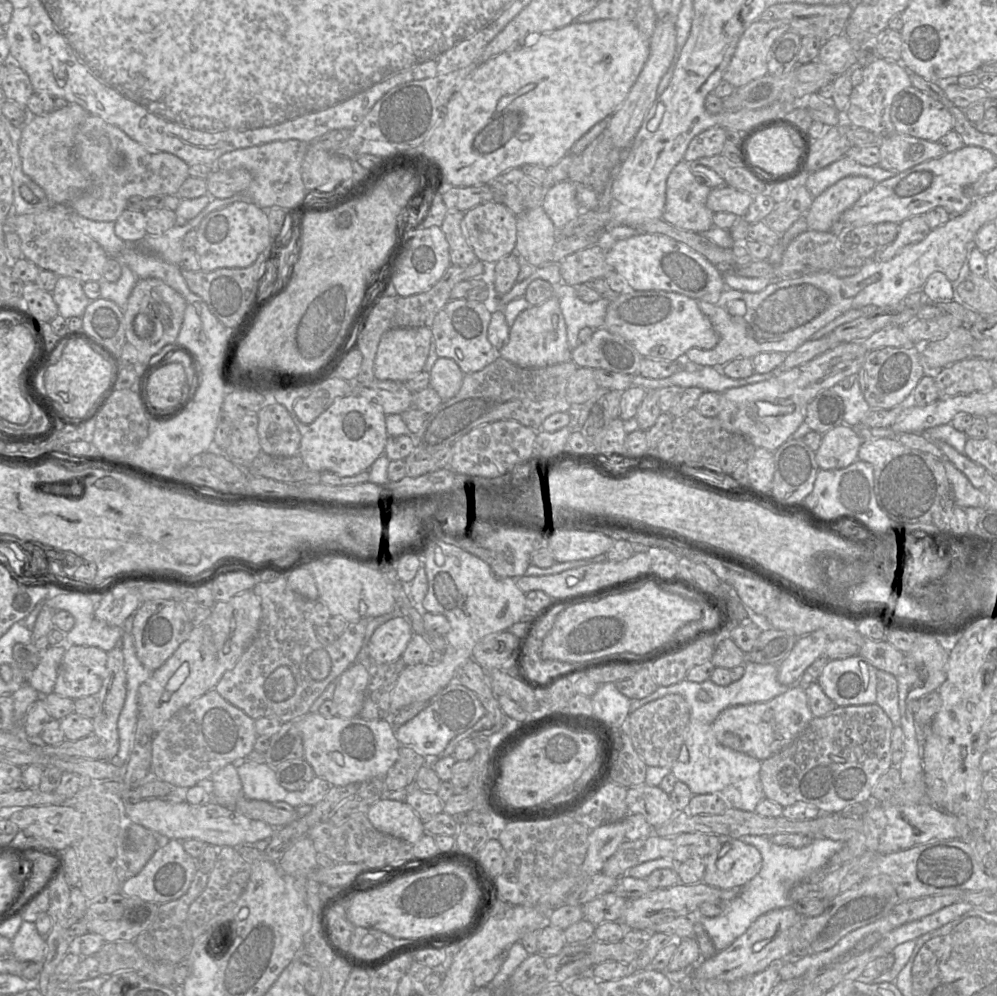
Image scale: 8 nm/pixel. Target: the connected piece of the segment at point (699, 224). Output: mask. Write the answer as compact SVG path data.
M686 161L679 162L667 179L662 219L683 230L703 233L711 229L714 212L707 205L711 189L698 181Z

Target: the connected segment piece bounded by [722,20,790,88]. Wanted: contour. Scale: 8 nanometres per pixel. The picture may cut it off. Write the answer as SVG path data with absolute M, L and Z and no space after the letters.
M782 20L753 22L740 37L722 79L739 88L768 74L770 48L789 30L789 24Z

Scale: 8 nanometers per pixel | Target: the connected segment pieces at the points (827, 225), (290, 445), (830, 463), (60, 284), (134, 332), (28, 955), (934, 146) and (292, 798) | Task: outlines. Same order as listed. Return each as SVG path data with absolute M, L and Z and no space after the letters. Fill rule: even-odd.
M848 176L813 199L805 217L809 230L828 232L838 225L841 215L852 207L876 182L864 176Z
M266 405L257 416L258 436L263 452L285 458L299 455L302 435L283 405Z
M846 424L837 426L822 435L815 457L820 470L837 470L850 466L858 460L863 443L855 431Z
M59 276L51 292L59 315L65 319L82 317L91 300L83 290L83 283L67 276Z
M138 280L124 310L124 328L126 341L137 349L142 365L161 347L177 341L186 307L185 298L162 280Z
M23 921L12 939L12 956L22 962L44 962L46 952L45 937L37 932L34 923Z
M894 133L881 145L879 166L885 170L903 172L948 153L938 142Z
M247 762L237 767L243 795L248 799L286 802L297 808L303 804L301 791L288 791L276 779L275 771L266 763Z

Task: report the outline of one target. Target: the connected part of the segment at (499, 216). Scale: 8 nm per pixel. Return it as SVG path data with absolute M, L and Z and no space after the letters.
M498 200L488 201L466 211L463 228L466 239L476 257L483 262L496 263L515 252L517 241L517 216Z

